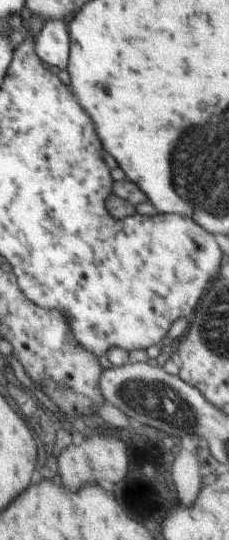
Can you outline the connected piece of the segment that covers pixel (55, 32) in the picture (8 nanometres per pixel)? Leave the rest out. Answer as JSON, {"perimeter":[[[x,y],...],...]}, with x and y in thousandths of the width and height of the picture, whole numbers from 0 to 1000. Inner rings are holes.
{"perimeter":[[[205,39],[179,54],[162,80],[162,102],[223,124],[253,124],[266,131],[293,128],[301,106],[301,61],[271,39]]]}

